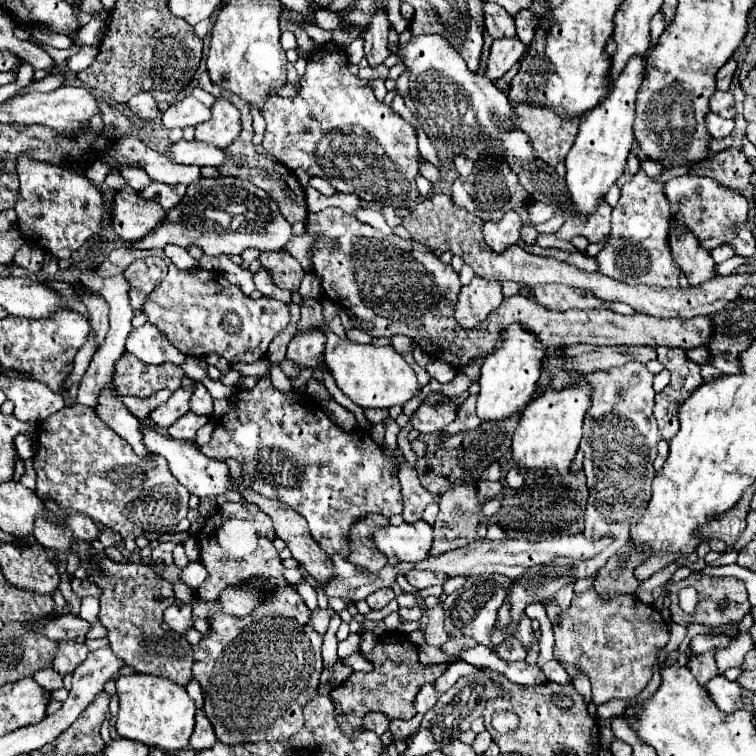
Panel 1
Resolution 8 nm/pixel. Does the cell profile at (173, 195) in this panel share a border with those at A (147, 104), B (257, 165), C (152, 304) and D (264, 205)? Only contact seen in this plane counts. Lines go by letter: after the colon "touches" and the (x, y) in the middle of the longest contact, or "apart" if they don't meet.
A: apart
B: apart
C: apart
D: touches (181, 200)

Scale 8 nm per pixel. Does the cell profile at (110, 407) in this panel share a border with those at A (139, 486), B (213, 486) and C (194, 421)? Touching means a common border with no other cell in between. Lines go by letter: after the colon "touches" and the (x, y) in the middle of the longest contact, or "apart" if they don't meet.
A: touches (120, 436)
B: touches (142, 437)
C: apart

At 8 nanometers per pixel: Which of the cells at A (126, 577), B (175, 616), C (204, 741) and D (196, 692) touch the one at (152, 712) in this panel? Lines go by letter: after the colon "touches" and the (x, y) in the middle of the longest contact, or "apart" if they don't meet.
A: touches (160, 676)
B: apart
C: touches (193, 728)
D: touches (190, 697)

